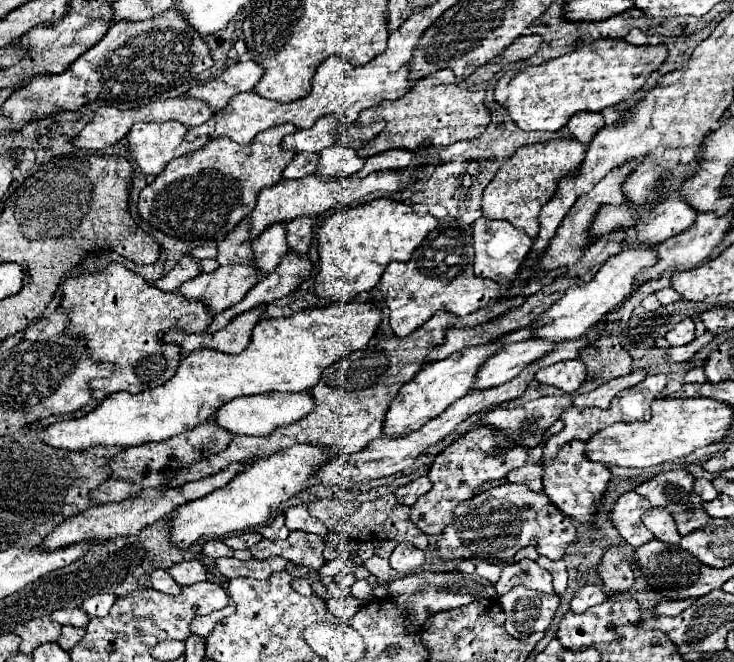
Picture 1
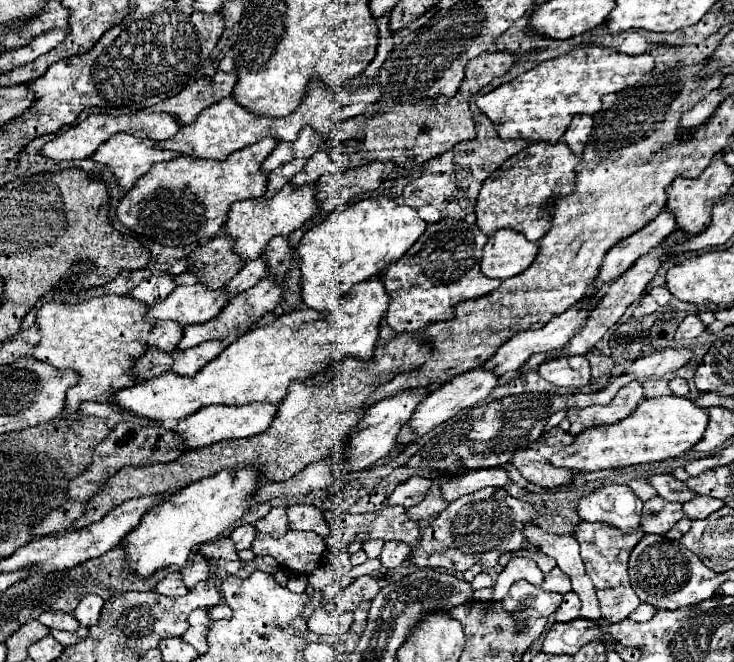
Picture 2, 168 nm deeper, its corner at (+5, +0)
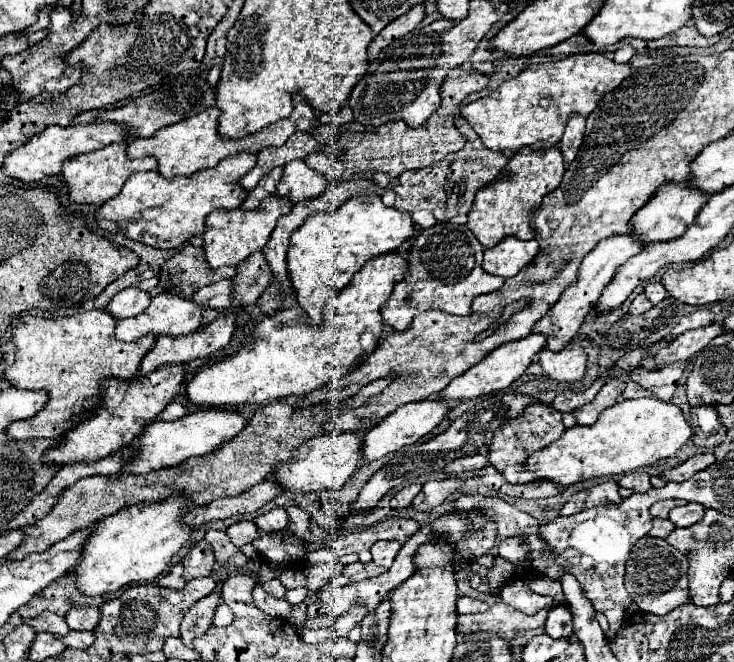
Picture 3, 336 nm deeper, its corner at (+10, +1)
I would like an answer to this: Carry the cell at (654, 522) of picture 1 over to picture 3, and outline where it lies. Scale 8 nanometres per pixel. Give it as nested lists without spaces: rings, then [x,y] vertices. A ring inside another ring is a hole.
[[[662,499],[662,501],[656,501],[652,507],[650,507],[650,515],[654,519],[668,519],[668,513],[670,509],[678,507],[678,505],[684,505],[686,501],[684,499]]]

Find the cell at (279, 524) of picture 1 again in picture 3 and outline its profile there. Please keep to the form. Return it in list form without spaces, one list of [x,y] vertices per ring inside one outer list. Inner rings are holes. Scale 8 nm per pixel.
[[[276,507],[276,509],[272,509],[272,511],[266,513],[266,515],[258,515],[258,517],[254,519],[254,523],[256,523],[258,531],[268,531],[268,533],[272,533],[272,531],[280,531],[280,529],[286,527],[288,515],[286,515],[286,509],[284,509],[284,507]]]

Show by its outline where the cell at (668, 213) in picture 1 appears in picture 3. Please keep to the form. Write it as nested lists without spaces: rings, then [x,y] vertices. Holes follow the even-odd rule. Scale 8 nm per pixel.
[[[612,235],[602,239],[582,261],[580,271],[578,271],[578,281],[568,287],[568,291],[564,291],[564,295],[560,297],[560,303],[556,303],[556,307],[552,307],[552,311],[548,315],[544,315],[544,319],[540,319],[536,323],[536,331],[544,331],[544,335],[548,335],[548,343],[546,347],[552,351],[560,351],[566,343],[572,341],[572,337],[578,333],[580,325],[584,323],[586,315],[590,313],[590,309],[598,303],[604,287],[614,279],[614,275],[618,273],[618,269],[634,255],[638,255],[644,249],[644,241],[636,235]]]

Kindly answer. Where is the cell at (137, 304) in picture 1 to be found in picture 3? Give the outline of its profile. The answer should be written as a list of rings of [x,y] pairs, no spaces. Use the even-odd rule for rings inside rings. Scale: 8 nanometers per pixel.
[[[92,309],[82,315],[58,319],[42,319],[36,315],[20,317],[12,335],[18,349],[16,361],[6,369],[4,377],[20,389],[48,389],[50,399],[38,415],[12,423],[6,431],[10,439],[62,437],[78,419],[86,417],[86,407],[82,403],[88,397],[102,395],[100,381],[104,377],[130,379],[138,373],[140,361],[154,347],[156,335],[148,333],[138,341],[122,343],[114,337],[116,323],[116,317],[112,317],[106,309]]]

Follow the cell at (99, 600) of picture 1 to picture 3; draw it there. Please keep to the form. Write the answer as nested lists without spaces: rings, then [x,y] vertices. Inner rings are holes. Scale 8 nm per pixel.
[[[76,605],[66,613],[66,623],[70,629],[92,631],[100,621],[100,611],[90,605]]]

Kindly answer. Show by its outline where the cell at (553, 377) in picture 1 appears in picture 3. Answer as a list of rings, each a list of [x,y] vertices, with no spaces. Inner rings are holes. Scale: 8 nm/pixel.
[[[568,343],[562,351],[540,351],[538,363],[542,365],[544,373],[554,381],[578,381],[586,373],[586,353],[580,345]]]

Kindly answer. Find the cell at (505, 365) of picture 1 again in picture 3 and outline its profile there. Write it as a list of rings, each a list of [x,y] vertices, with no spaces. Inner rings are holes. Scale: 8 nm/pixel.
[[[424,399],[424,401],[416,401],[416,403],[408,403],[398,407],[394,413],[390,413],[386,419],[382,419],[378,425],[374,425],[368,431],[368,439],[364,441],[364,453],[366,453],[366,461],[374,461],[374,459],[382,459],[388,453],[400,451],[406,445],[416,443],[420,437],[428,435],[446,415],[448,415],[450,407],[448,403],[444,403],[444,399]]]

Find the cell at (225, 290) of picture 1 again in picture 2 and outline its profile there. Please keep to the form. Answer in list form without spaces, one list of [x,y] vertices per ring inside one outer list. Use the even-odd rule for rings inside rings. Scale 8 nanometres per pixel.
[[[197,282],[191,286],[177,286],[161,304],[145,312],[145,320],[173,320],[181,326],[203,324],[215,318],[225,304],[225,290],[207,290]]]

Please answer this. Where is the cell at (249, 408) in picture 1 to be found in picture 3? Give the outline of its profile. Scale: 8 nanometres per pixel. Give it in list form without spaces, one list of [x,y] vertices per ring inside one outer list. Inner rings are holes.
[[[200,409],[196,413],[184,415],[178,421],[172,421],[172,423],[154,421],[140,435],[140,445],[138,445],[140,453],[130,463],[130,467],[126,467],[126,471],[128,473],[148,473],[148,471],[162,469],[162,467],[174,467],[194,455],[206,455],[206,453],[214,451],[218,445],[222,445],[224,441],[230,441],[232,437],[236,437],[244,429],[246,423],[248,423],[248,419],[242,413],[220,411],[220,409],[218,411]]]

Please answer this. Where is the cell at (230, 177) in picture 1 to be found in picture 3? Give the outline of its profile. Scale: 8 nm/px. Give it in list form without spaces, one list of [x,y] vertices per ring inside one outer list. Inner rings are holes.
[[[236,153],[222,159],[218,167],[196,171],[188,177],[166,179],[160,171],[132,173],[122,191],[96,211],[96,221],[106,231],[122,231],[128,239],[158,247],[176,249],[194,235],[206,231],[206,217],[214,209],[238,209],[248,191],[238,183],[256,163],[256,153]]]

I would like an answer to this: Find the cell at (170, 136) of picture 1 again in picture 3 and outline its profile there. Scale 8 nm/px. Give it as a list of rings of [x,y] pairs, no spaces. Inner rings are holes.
[[[110,143],[104,149],[96,149],[90,153],[82,153],[76,155],[68,161],[64,161],[64,181],[68,185],[70,191],[70,199],[76,203],[94,203],[94,205],[102,205],[108,199],[116,197],[122,189],[122,185],[126,183],[126,179],[136,173],[136,171],[150,171],[156,169],[156,157],[142,157],[142,159],[128,159],[126,155],[126,143]]]

